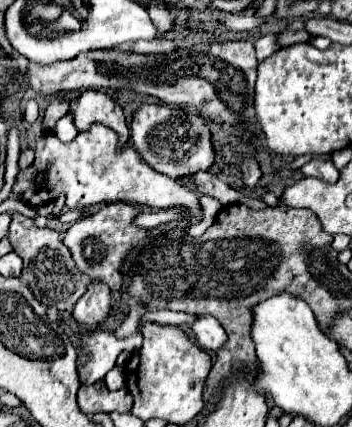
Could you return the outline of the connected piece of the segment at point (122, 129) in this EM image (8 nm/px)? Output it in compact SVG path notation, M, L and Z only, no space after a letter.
M83 92L79 98L79 106L75 110L77 130L87 130L93 122L113 128L119 134L119 144L127 142L129 128L123 110L107 92Z

